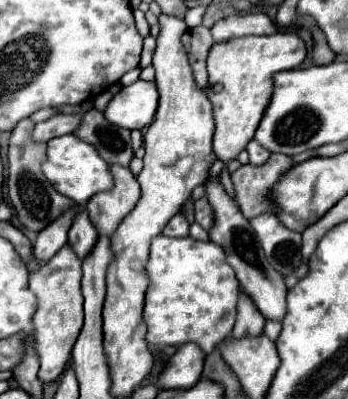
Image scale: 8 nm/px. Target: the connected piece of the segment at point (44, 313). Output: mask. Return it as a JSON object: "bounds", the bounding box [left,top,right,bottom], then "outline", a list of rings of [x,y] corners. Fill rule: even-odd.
{"bounds":[30,245,82,383],"outline":[[[64,245],[64,249],[60,249],[60,253],[56,253],[56,257],[52,257],[48,263],[44,263],[44,269],[30,273],[30,291],[38,297],[38,311],[32,317],[32,339],[36,341],[34,351],[40,359],[38,377],[42,383],[52,383],[64,373],[72,347],[82,329],[80,279],[82,263],[68,245]]]}

